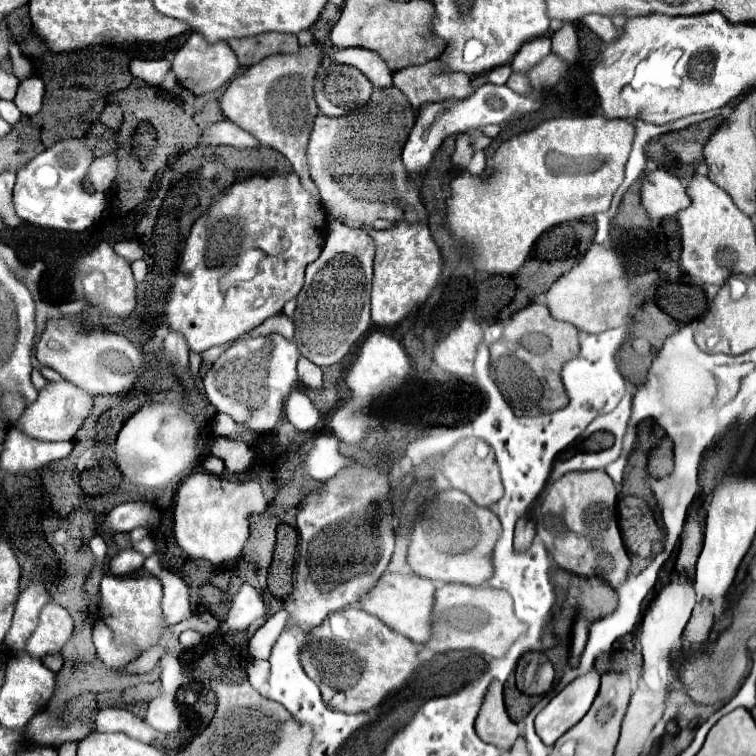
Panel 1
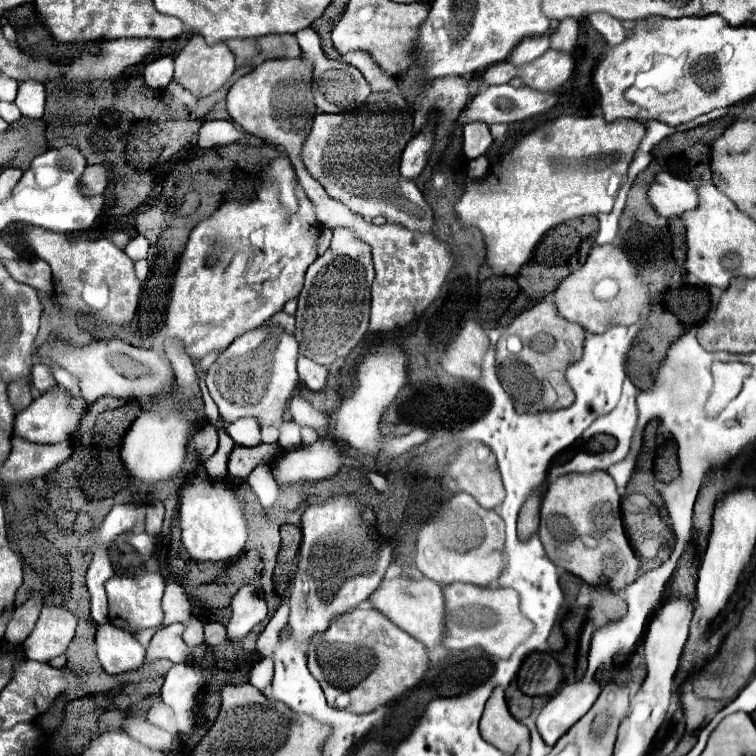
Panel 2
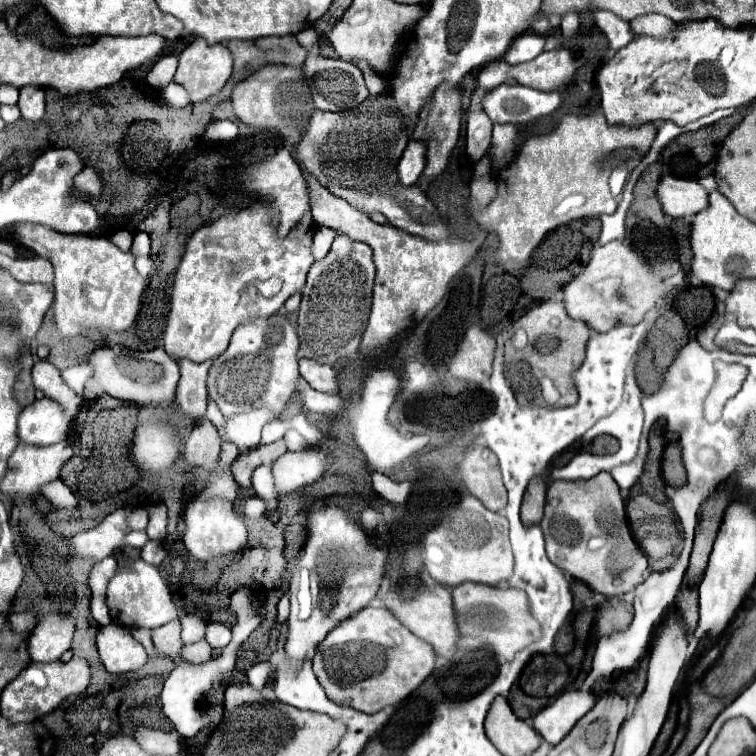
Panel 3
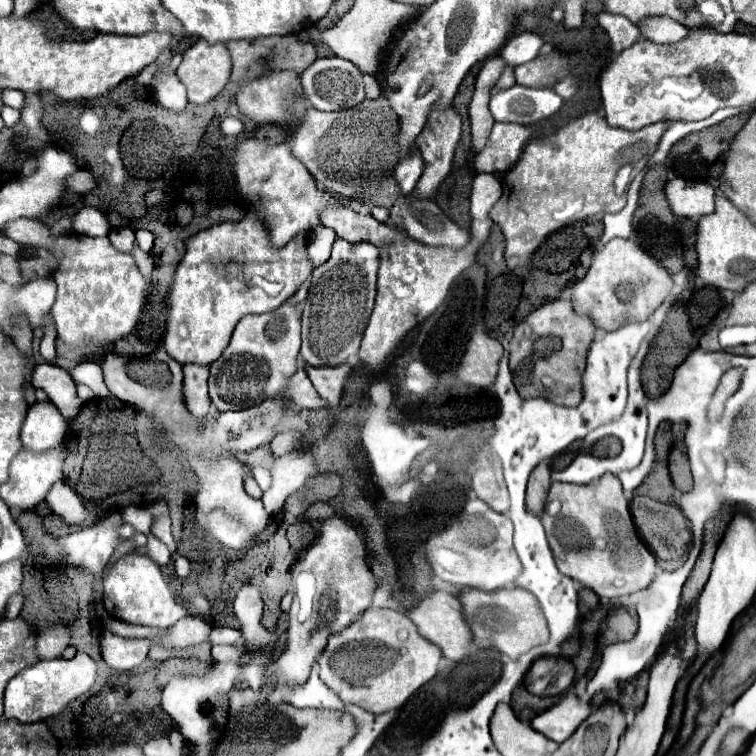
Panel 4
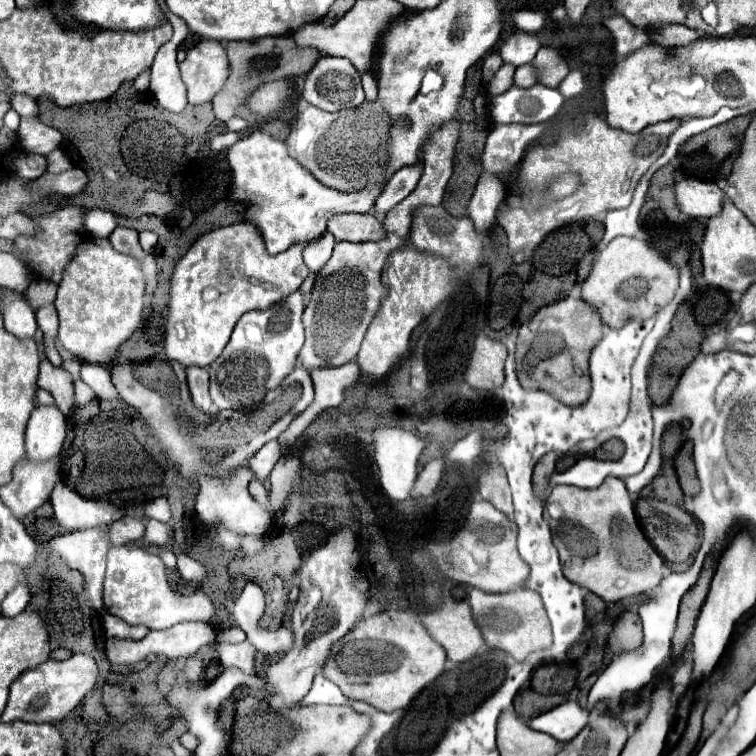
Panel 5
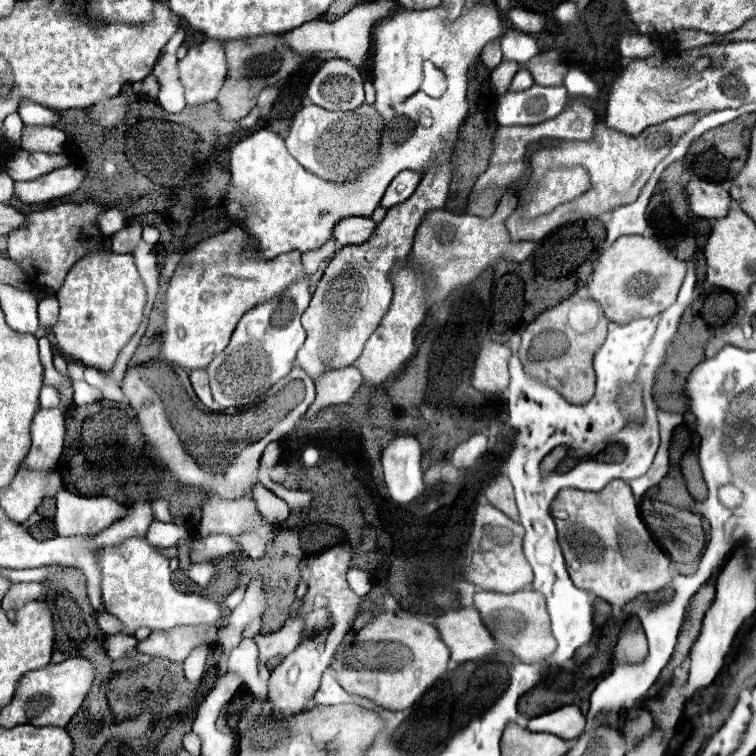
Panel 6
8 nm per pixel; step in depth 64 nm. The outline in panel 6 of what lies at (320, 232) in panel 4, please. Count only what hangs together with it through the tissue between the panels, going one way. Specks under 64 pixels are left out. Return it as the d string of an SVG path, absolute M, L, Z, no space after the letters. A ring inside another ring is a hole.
M330 238L322 248L304 252L304 254L302 254L302 264L304 264L304 268L306 268L306 276L308 276L308 274L314 274L314 272L318 270L320 262L330 260L332 254L334 254L334 250L336 250L336 246L334 246L334 238Z

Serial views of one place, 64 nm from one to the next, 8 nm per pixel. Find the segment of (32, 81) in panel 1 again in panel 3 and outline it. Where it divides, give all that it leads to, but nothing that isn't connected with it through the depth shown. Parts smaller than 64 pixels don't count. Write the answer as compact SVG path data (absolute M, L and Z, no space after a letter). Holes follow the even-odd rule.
M24 86L19 90L19 100L17 103L22 118L36 122L44 116L44 90L36 86Z

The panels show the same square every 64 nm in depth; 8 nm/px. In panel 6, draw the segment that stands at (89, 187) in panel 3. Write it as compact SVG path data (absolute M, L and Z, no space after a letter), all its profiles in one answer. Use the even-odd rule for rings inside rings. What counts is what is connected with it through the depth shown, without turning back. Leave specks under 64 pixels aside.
M76 166L58 168L30 182L16 182L16 196L26 204L38 204L76 192L84 180L84 170Z

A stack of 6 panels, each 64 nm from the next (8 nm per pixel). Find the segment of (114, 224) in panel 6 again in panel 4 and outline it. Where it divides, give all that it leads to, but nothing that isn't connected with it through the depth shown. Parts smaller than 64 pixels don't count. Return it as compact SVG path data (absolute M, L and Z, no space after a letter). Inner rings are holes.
M82 206L78 212L72 214L72 234L86 234L86 236L106 236L110 232L108 218L92 208L92 206Z

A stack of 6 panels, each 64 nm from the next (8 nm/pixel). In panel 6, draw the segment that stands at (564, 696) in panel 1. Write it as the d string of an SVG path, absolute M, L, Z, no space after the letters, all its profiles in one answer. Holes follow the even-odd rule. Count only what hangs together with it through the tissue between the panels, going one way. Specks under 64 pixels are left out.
M576 704L562 706L558 710L536 716L528 722L528 730L550 732L554 736L560 736L562 740L578 738L582 734L584 726L586 726L586 716L580 712L580 708Z

